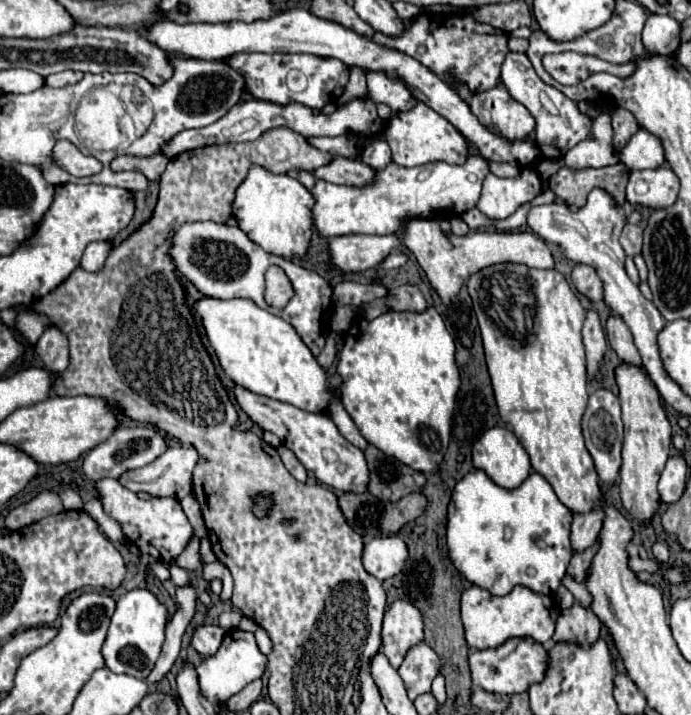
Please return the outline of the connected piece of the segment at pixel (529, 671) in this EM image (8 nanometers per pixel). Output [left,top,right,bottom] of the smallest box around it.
[469,638,547,694]

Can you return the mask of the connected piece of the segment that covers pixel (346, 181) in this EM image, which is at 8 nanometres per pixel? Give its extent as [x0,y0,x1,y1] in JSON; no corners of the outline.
[315,156,375,186]

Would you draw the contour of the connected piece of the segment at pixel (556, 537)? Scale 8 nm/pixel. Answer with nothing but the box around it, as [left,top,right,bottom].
[447,470,573,596]

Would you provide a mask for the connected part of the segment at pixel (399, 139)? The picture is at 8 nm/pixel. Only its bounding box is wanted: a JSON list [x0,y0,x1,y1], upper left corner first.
[387,102,467,166]

